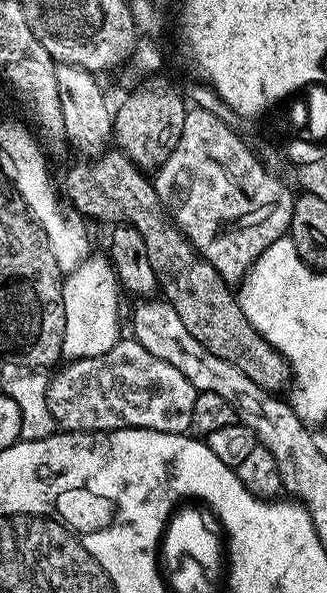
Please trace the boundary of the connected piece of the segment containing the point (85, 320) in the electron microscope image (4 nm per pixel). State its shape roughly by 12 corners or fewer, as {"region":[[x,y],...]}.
{"region":[[92,254],[62,282],[66,360],[121,339],[121,283]]}

